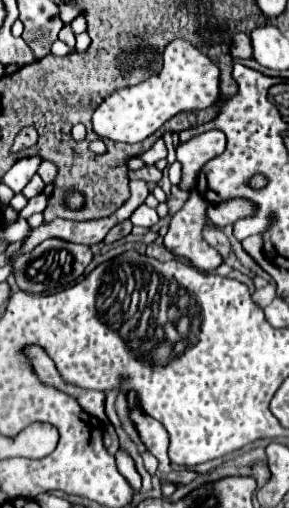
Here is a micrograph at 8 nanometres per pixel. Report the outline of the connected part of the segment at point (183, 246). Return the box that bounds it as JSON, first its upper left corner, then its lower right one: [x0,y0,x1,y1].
[164,190,224,272]

